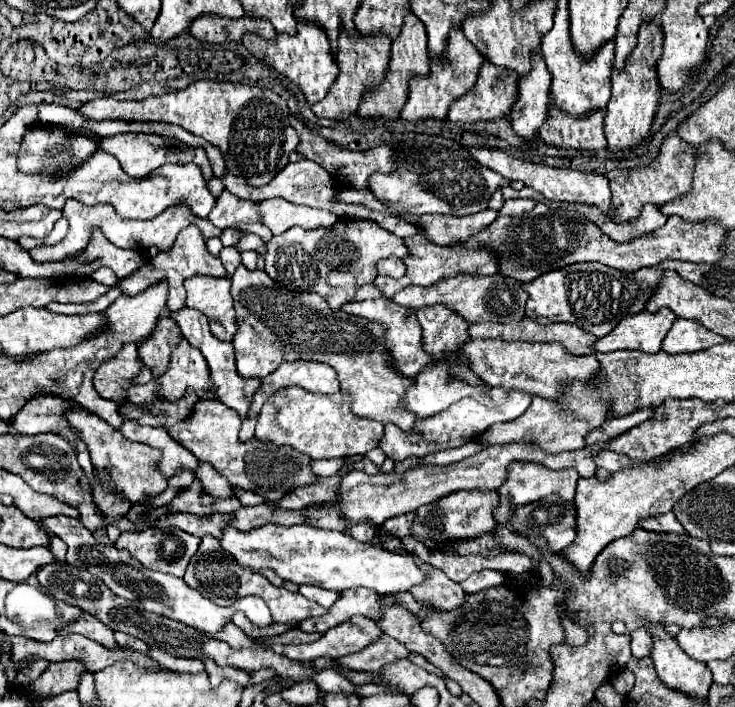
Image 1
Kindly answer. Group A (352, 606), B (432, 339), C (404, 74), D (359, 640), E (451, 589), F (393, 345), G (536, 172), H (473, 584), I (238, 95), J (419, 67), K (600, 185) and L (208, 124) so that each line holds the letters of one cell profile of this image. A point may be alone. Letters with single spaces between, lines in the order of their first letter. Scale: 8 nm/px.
A
B
C J
D
E
F
G K
H
I L

